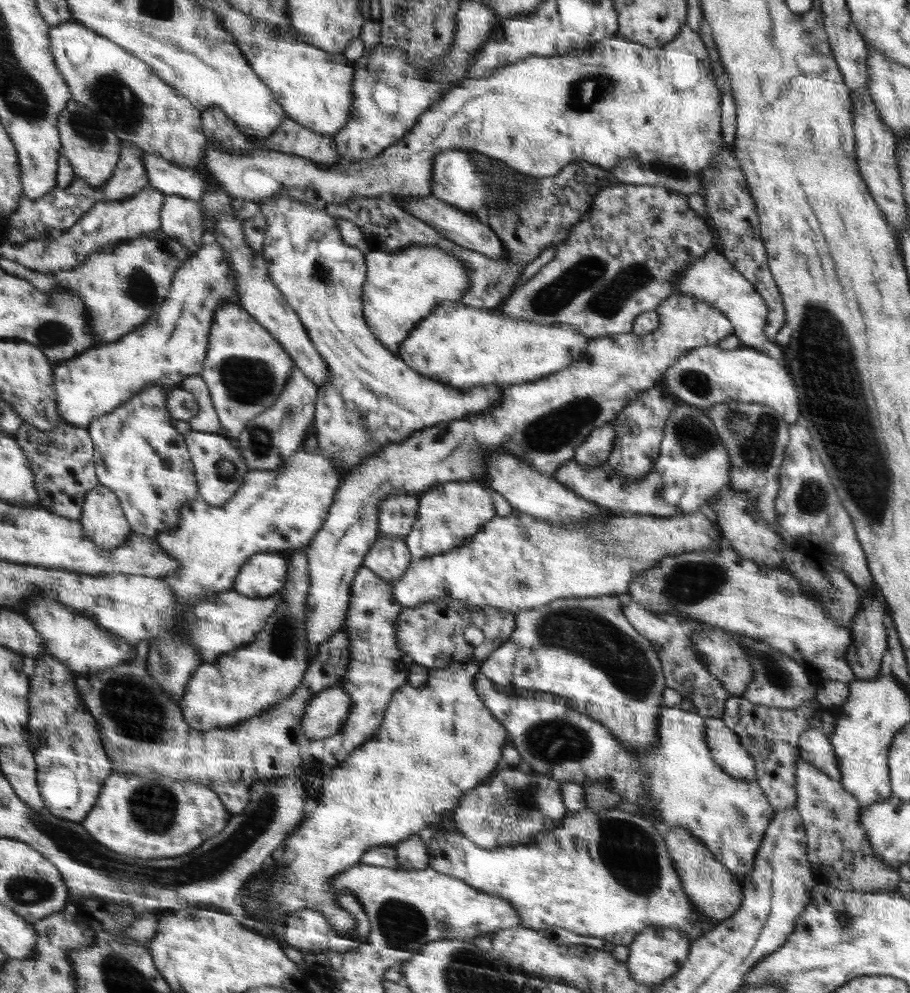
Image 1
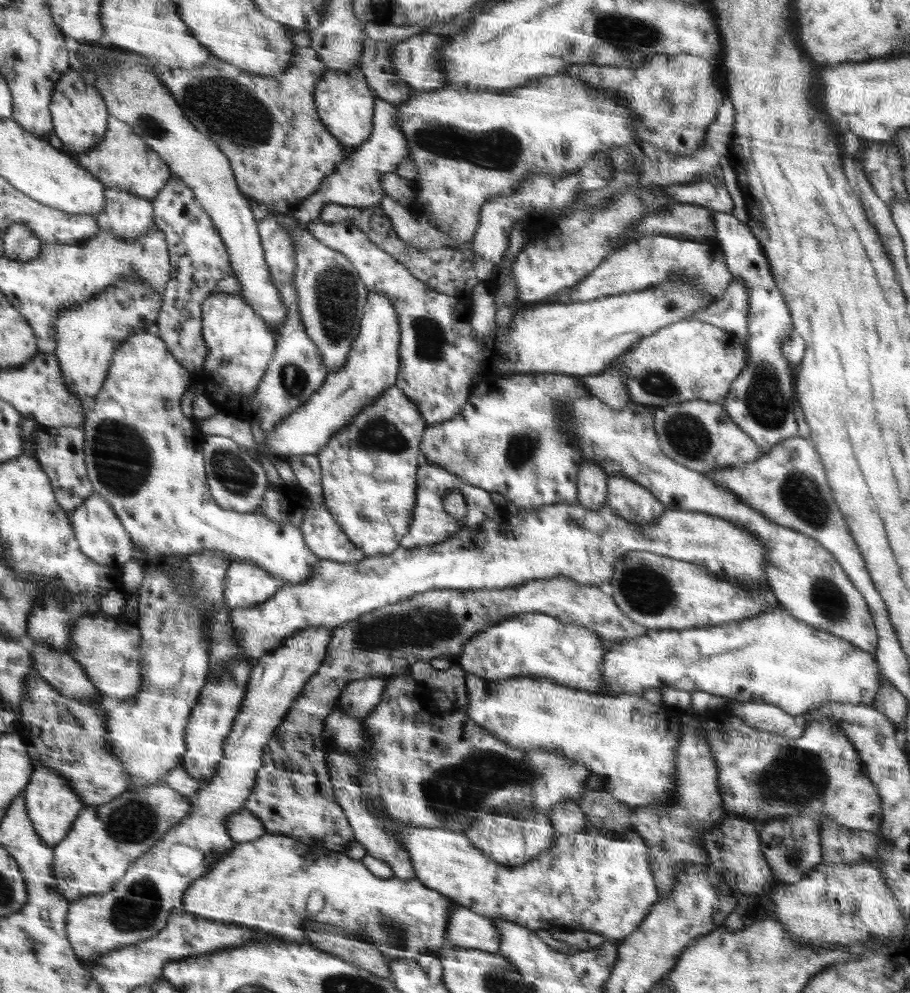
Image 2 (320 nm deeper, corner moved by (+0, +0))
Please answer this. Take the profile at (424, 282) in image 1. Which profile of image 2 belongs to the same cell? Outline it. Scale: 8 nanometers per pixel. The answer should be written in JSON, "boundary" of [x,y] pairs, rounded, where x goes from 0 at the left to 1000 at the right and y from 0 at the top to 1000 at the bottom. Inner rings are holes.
{"boundary":[[[422,295],[404,296],[404,304],[401,306],[400,318],[397,322],[397,332],[387,346],[387,352],[382,356],[382,365],[377,373],[360,376],[358,386],[327,413],[316,419],[299,437],[292,439],[288,454],[297,455],[302,461],[320,461],[322,458],[347,458],[370,435],[388,424],[388,421],[399,415],[399,412],[413,405],[427,390],[435,387],[437,375],[440,375],[440,348],[441,329],[440,319],[432,302]]]}

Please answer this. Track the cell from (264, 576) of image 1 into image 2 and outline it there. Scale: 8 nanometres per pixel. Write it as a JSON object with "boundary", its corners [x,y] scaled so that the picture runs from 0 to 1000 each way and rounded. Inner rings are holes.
{"boundary":[[[256,565],[247,580],[246,610],[252,613],[275,612],[304,598],[311,585],[292,576],[280,565]]]}

